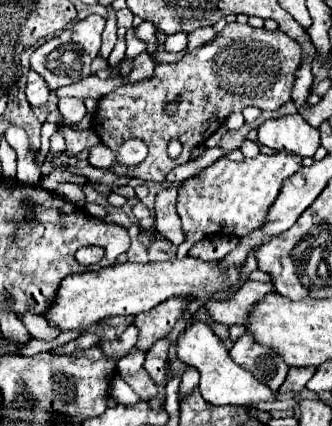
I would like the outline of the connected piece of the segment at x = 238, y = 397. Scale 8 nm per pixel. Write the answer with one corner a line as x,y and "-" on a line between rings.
191,324
177,340
177,356
179,360
183,360
189,366
195,366
201,372
201,382
199,382
199,390
203,394
203,398
209,404
215,406
243,406
243,408
255,408
259,402
275,402
277,400
277,392
267,388
265,384
259,384
259,380
255,380
255,376
251,376
249,370
241,368
239,364
235,364
227,352
227,348
223,348
221,340
213,334
213,330
207,324

